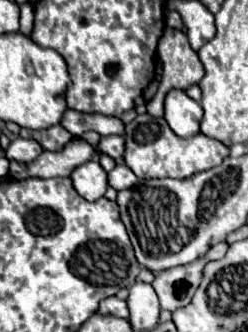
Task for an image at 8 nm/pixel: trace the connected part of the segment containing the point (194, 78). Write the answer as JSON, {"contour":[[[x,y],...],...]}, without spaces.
{"contour":[[[165,26],[157,56],[163,60],[163,78],[159,82],[157,94],[146,104],[147,113],[153,118],[163,117],[165,94],[171,88],[187,90],[189,86],[199,84],[205,76],[205,68],[197,52],[189,46],[189,40],[181,30]]]}

